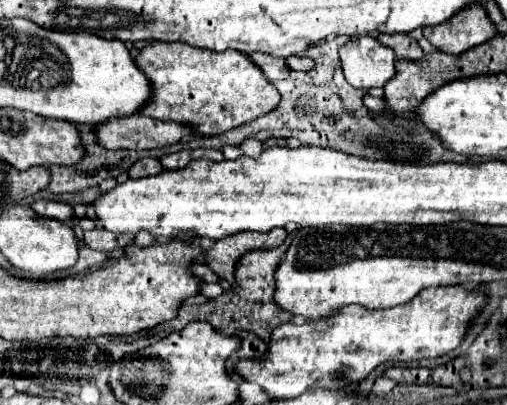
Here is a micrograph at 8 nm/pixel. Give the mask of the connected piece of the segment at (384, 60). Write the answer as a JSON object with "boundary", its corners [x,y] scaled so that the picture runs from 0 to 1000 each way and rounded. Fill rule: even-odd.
{"boundary":[[[730,86],[679,106],[671,116],[671,151],[682,200],[710,220],[757,215],[781,175],[777,126]]]}

